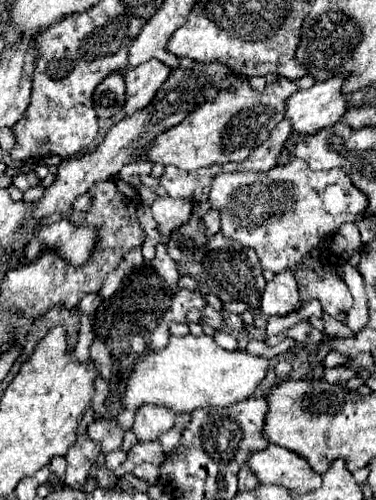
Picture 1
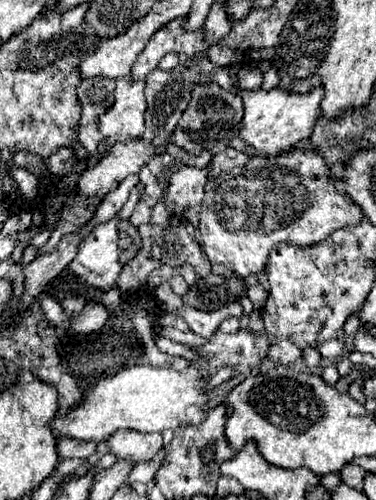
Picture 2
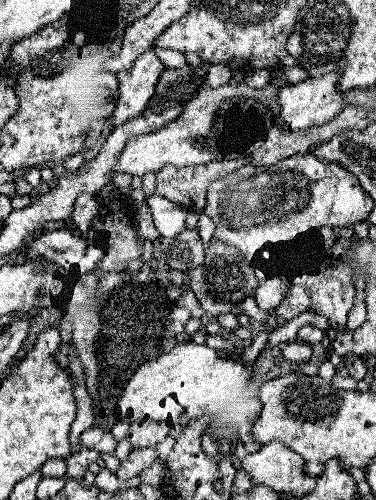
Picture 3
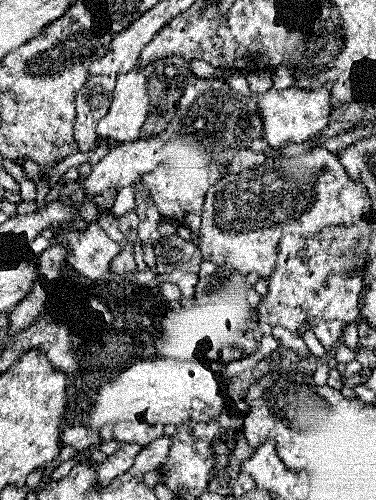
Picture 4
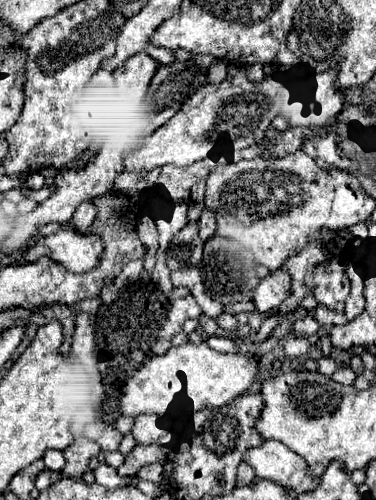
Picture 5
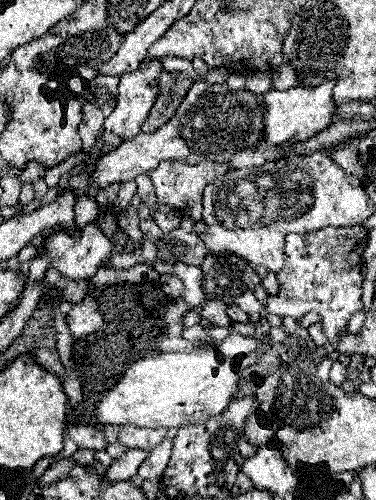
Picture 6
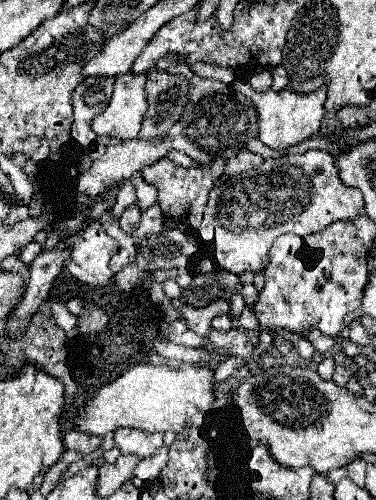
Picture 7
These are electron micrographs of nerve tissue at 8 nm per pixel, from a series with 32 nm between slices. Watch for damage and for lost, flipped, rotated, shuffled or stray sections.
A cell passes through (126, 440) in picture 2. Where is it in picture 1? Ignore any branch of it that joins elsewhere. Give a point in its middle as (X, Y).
(150, 422)

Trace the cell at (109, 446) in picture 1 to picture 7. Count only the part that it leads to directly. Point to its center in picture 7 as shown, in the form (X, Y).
(78, 441)

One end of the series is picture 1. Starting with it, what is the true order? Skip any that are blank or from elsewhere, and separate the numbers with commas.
1, 5, 3, 6, 4, 7, 2

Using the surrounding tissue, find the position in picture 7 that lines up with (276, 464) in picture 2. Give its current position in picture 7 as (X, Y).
(282, 464)

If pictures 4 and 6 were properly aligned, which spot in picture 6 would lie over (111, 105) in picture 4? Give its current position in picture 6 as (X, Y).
(115, 104)

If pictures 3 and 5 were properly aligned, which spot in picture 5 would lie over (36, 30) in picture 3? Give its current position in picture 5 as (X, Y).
(37, 25)

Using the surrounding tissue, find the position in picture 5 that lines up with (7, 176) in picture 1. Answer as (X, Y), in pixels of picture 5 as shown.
(2, 188)

